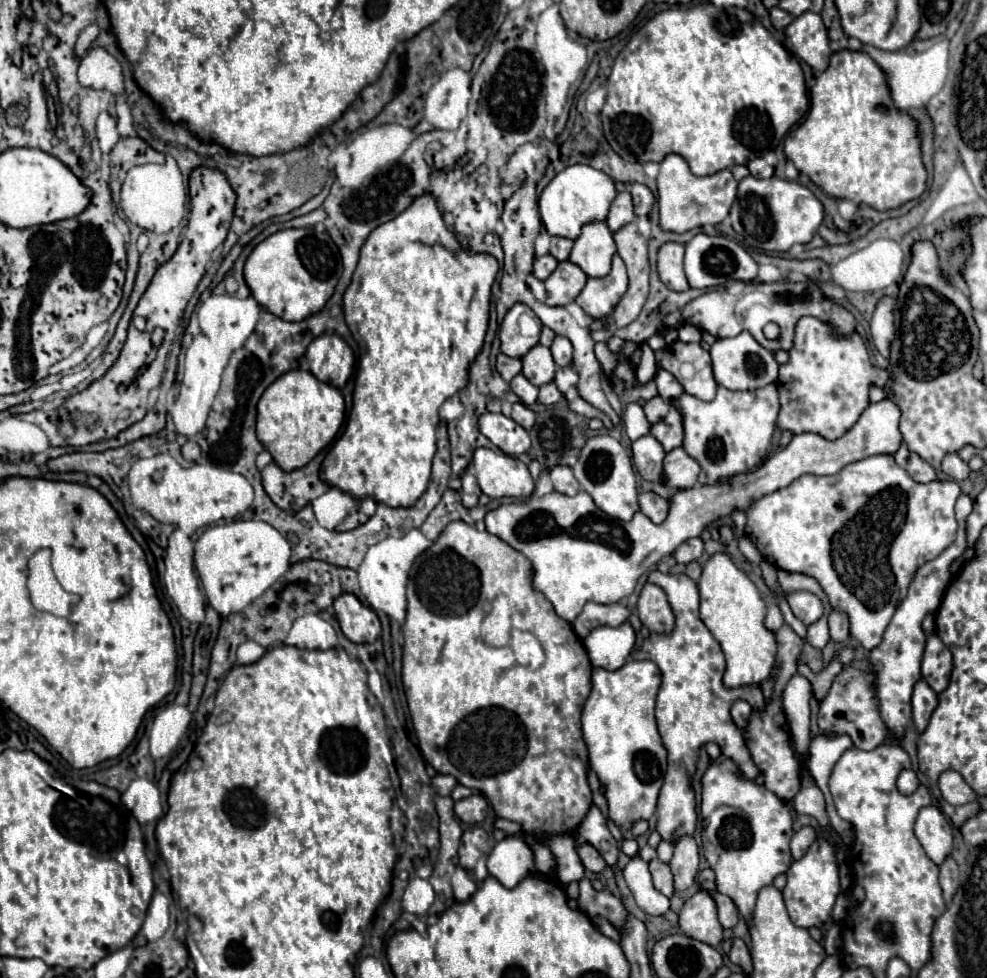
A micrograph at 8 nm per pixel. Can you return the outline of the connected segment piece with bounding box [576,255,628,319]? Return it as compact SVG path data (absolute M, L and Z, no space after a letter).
M620 255L612 259L612 271L600 279L588 279L582 293L576 297L576 303L586 309L594 319L604 319L612 315L614 307L620 303L620 297L628 291L628 273Z

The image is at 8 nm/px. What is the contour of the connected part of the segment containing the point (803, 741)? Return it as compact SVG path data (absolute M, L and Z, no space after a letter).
M794 675L780 697L784 715L788 719L790 731L792 731L792 741L800 753L806 751L808 741L810 741L810 697L812 697L812 685L806 677Z

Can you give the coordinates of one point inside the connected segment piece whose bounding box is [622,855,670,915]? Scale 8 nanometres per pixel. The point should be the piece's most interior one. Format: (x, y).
(636, 873)

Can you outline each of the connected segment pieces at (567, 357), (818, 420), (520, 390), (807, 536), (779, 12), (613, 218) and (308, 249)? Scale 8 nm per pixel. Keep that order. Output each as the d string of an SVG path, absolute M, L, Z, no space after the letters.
M556 337L550 349L552 349L556 365L566 367L566 365L572 363L572 343L566 337Z
M802 317L798 321L794 345L788 355L790 361L780 367L780 377L778 377L778 391L780 391L780 405L782 405L778 427L790 431L818 431L826 439L838 439L854 425L854 421L866 409L870 383L882 387L890 379L888 371L870 365L866 345L858 333L854 333L848 339L836 339L832 337L832 329L814 317Z
M516 375L516 377L510 381L510 387L512 387L512 391L520 397L520 401L522 401L524 405L536 403L536 399L538 399L538 387L534 387L524 375Z
M873 455L846 465L838 475L802 475L788 487L762 497L746 513L748 523L744 535L758 547L770 565L818 579L830 605L848 613L850 633L862 647L874 649L880 645L884 629L900 605L900 593L902 597L906 595L914 571L938 557L954 541L958 527L954 503L958 495L960 487L956 481L936 479L934 487L922 485L900 469L892 455Z
M774 7L774 9L770 9L770 19L772 19L772 25L776 27L776 29L786 29L790 23L792 23L792 15L790 13L786 13L784 9L780 9L780 7Z
M622 191L616 195L616 199L610 205L610 213L606 217L606 223L612 231L618 231L620 227L624 227L626 223L634 221L634 203L632 203L632 195L628 191Z
M282 229L254 247L246 265L244 279L252 297L270 313L284 321L302 321L318 313L332 297L334 287L342 275L340 253L334 241L324 233L324 241L316 237L314 229Z

